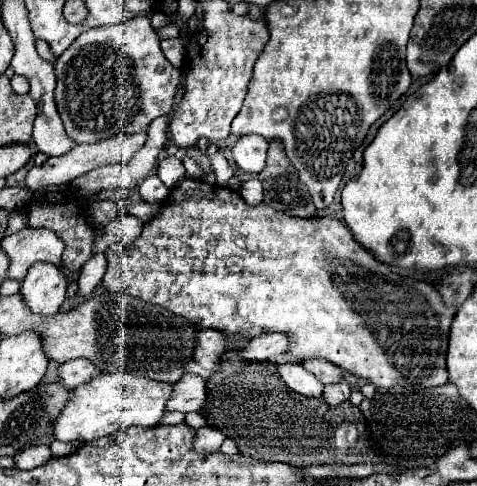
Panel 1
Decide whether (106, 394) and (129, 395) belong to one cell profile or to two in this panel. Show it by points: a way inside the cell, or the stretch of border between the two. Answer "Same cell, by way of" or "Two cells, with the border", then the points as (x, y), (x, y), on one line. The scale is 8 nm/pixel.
Same cell, by way of (128, 402)

